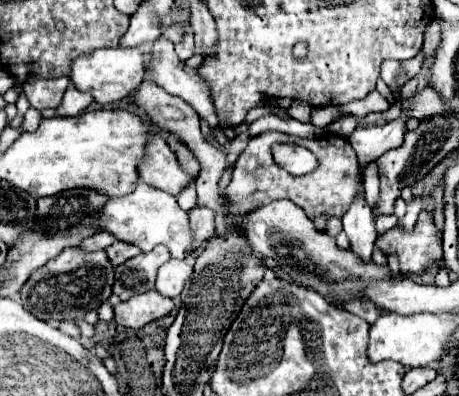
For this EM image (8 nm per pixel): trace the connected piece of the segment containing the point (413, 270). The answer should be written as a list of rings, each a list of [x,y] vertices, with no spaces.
[[[420,211],[418,221],[410,231],[396,225],[378,235],[374,247],[386,255],[388,251],[394,251],[398,255],[400,273],[406,277],[422,275],[443,256],[442,241],[430,211]]]

